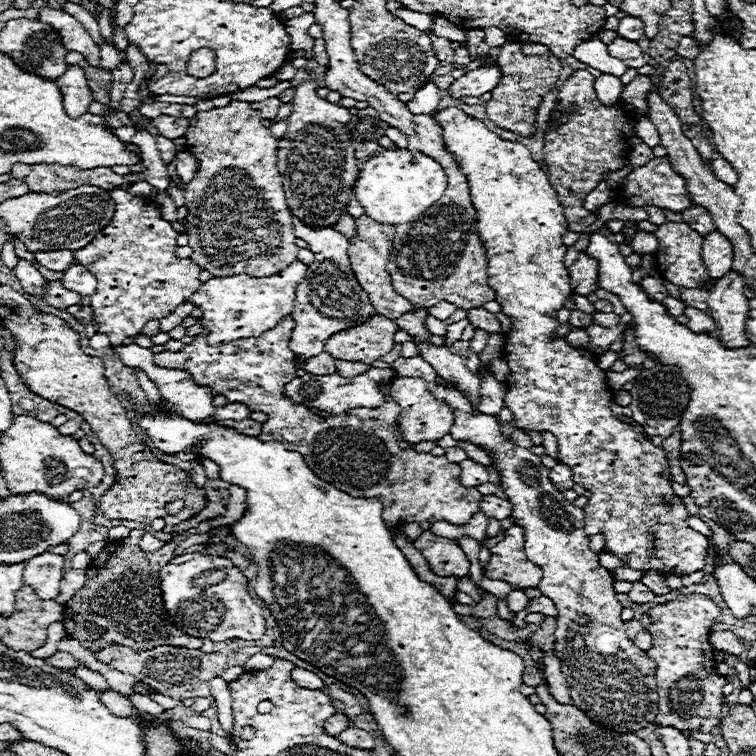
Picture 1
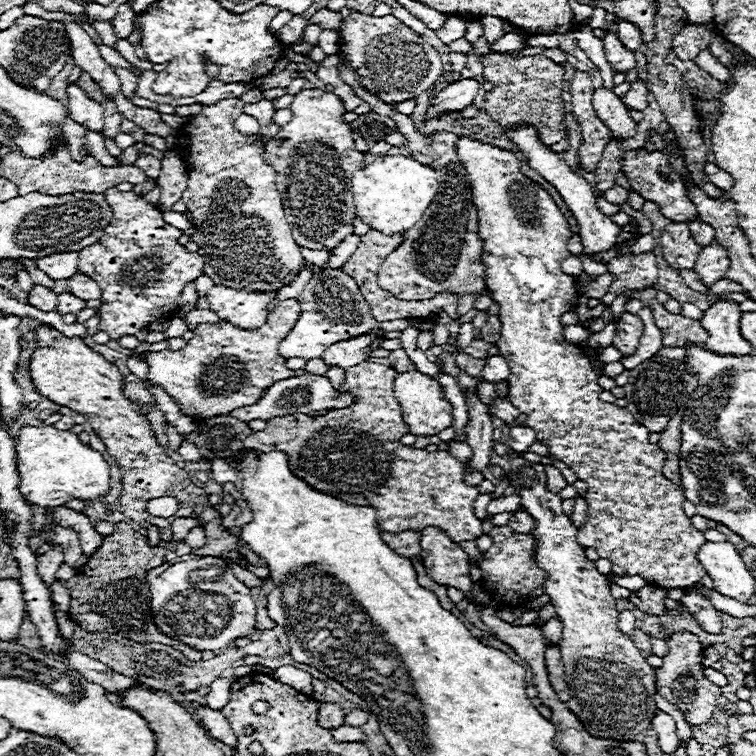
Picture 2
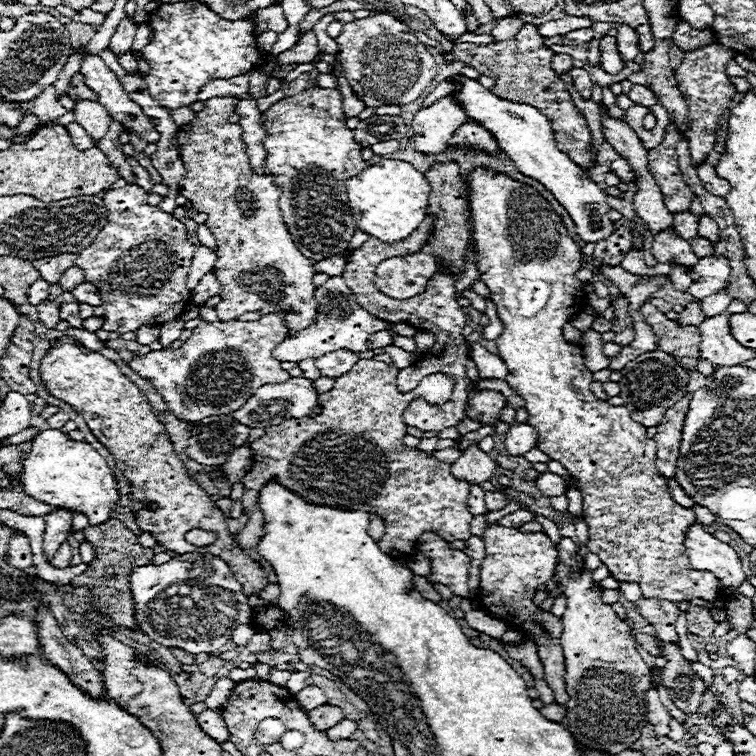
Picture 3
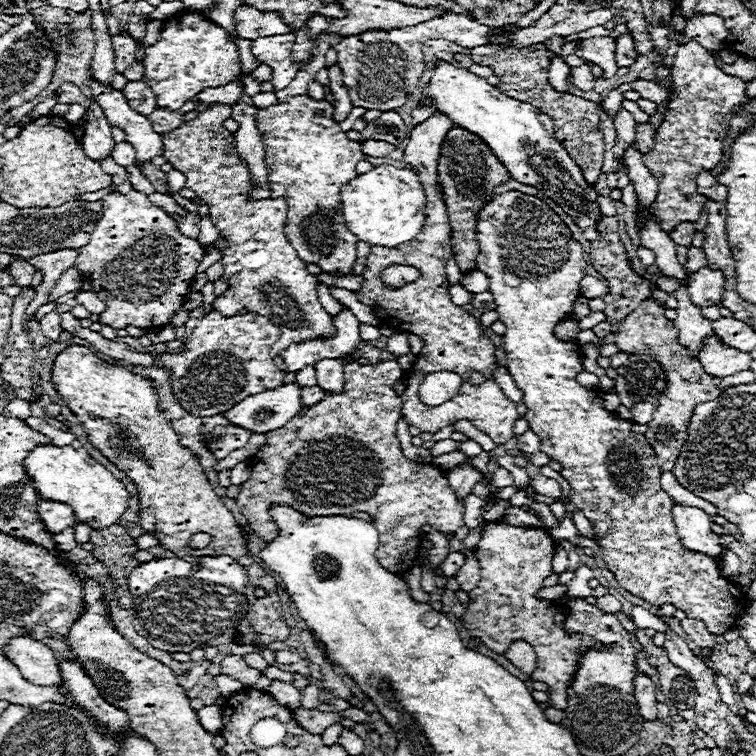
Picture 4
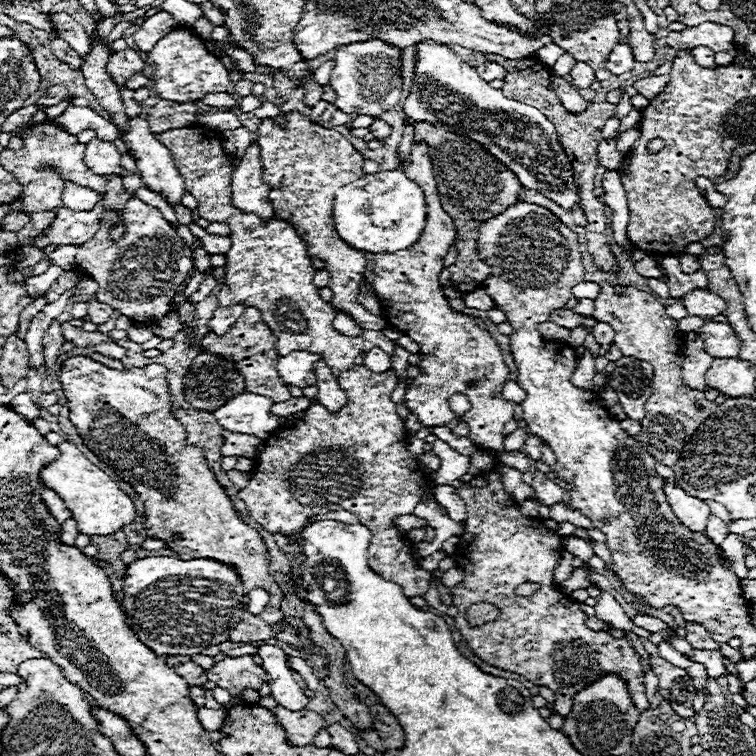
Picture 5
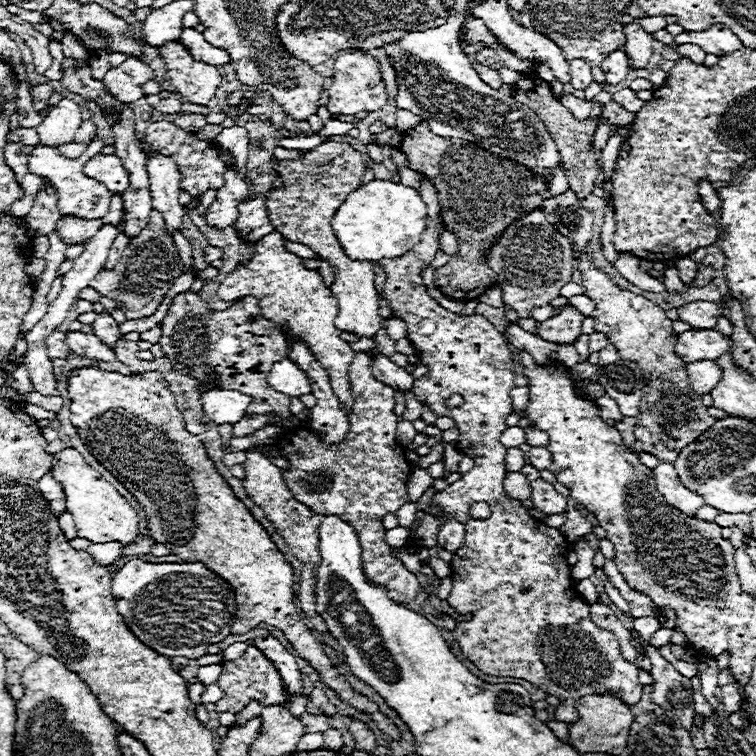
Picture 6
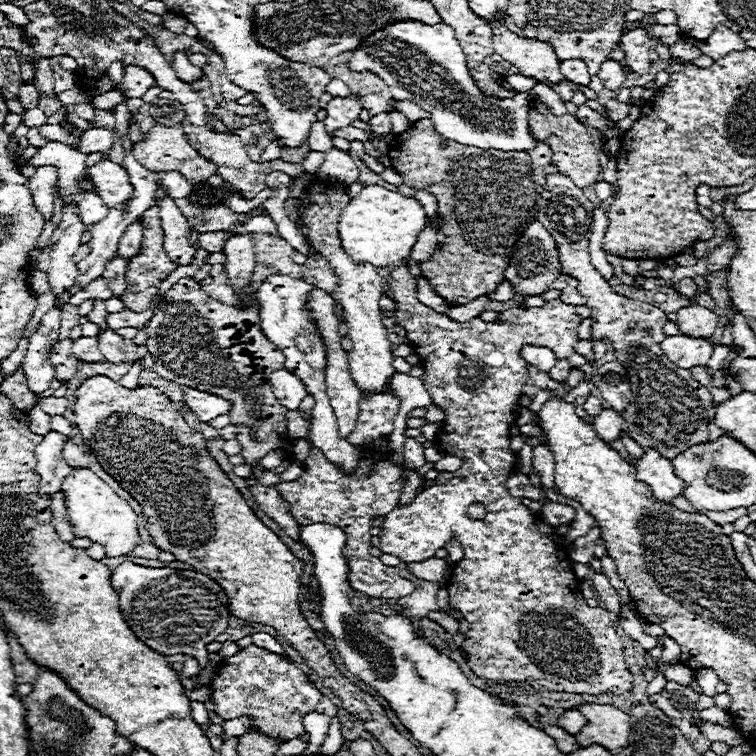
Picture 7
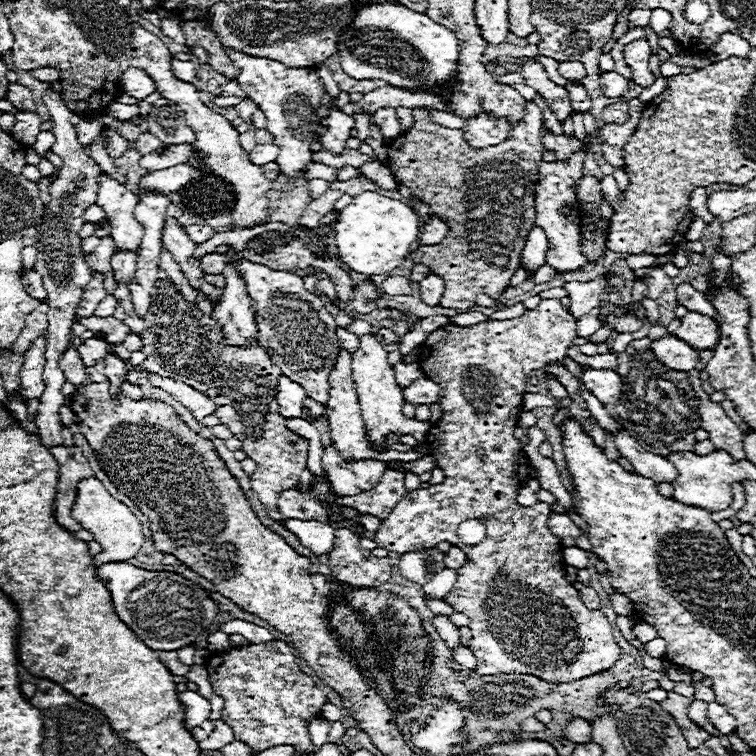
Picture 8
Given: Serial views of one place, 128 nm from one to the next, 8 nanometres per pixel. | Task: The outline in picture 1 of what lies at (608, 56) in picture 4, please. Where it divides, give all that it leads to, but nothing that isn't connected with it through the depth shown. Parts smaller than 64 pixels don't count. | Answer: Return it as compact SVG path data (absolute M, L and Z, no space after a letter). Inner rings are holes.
M616 38L608 46L608 54L614 56L614 58L624 60L628 68L642 68L646 64L646 58L644 58L644 52L642 52L640 44L638 42L632 42L632 40Z

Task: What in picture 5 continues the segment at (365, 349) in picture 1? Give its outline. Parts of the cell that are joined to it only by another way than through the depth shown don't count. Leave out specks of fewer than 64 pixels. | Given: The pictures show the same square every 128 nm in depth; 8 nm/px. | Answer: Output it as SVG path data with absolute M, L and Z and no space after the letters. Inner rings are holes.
M316 362L316 386L318 386L318 402L324 404L328 410L336 412L346 404L346 392L340 388L338 378L332 374L328 364Z

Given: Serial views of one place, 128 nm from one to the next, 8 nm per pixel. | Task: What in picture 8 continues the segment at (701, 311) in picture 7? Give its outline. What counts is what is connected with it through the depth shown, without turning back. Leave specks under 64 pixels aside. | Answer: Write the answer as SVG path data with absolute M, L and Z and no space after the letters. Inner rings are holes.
M688 310L682 316L682 322L676 330L676 336L684 338L684 342L692 342L692 346L696 346L696 350L706 350L706 348L716 346L718 326L716 326L714 318Z

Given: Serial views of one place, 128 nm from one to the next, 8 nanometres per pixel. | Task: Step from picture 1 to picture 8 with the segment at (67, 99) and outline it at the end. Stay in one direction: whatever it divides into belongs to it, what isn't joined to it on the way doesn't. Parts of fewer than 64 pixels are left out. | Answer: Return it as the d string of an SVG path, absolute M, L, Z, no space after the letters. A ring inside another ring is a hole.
M100 174L98 176L98 198L96 204L100 208L104 208L106 216L112 222L112 240L116 242L116 250L138 250L140 248L140 240L142 240L142 226L140 222L134 218L134 206L138 202L138 196L132 194L124 184L120 184L116 178L108 176L108 174Z

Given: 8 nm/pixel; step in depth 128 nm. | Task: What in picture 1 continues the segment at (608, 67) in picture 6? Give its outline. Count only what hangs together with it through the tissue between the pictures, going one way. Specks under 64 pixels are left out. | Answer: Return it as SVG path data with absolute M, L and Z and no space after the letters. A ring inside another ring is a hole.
M624 16L624 18L620 18L616 32L620 38L632 38L634 42L638 42L644 36L644 24L636 16Z

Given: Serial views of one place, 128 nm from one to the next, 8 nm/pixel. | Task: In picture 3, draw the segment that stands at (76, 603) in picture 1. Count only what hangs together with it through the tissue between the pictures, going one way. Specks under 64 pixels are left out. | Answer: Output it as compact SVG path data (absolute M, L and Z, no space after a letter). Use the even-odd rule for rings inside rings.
M110 518L104 522L104 526L88 526L86 528L86 540L94 546L94 560L88 564L88 568L72 580L72 586L86 586L94 594L94 606L100 610L100 614L106 614L116 626L120 628L138 628L138 622L134 618L134 596L130 588L130 572L136 566L152 564L154 550L144 548L138 544L138 536L132 534L120 520Z

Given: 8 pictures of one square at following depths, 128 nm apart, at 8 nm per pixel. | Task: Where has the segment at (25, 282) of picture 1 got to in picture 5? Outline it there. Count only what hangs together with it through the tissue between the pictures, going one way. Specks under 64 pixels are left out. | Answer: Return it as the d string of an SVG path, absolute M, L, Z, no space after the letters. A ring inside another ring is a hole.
M54 320L52 326L48 326L42 344L44 344L44 356L46 356L46 360L54 362L58 358L58 354L60 354L62 344L64 344L64 336L60 332L60 322L58 320Z

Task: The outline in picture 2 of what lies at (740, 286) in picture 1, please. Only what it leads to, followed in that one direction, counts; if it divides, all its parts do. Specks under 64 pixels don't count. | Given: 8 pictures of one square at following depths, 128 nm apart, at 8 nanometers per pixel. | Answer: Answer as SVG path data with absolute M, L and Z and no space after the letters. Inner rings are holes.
M722 294L702 318L702 326L710 334L706 346L716 354L752 354L754 346L740 334L742 314L740 304L726 300L726 294Z

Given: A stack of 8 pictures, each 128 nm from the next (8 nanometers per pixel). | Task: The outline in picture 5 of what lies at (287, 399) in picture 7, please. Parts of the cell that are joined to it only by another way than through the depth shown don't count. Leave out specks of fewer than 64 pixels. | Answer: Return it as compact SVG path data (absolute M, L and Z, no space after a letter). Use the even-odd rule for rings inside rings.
M296 350L288 356L278 358L278 370L282 376L284 384L294 384L294 386L310 386L314 384L314 362L318 362L320 356L306 352L306 350Z

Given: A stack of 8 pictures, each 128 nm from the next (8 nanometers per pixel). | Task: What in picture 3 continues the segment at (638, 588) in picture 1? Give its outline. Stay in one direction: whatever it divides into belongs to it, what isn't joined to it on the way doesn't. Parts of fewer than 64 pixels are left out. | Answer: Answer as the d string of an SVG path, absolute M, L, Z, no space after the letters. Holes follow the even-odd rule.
M640 598L634 604L634 610L654 626L660 640L676 644L678 634L674 630L674 622L678 618L678 606L674 602L660 598Z

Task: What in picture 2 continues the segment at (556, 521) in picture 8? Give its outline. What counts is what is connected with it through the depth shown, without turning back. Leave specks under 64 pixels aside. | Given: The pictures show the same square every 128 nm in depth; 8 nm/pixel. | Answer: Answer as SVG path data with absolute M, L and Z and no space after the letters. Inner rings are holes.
M548 464L546 466L546 474L548 474L548 490L556 490L556 492L560 492L560 490L564 490L568 484L566 484L566 478L562 476L562 472L556 468L556 466L552 466L552 464Z

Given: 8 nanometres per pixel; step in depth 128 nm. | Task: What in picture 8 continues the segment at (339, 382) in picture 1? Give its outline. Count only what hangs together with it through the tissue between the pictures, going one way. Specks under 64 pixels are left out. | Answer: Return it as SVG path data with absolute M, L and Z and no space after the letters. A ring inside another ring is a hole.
M150 374L150 384L158 386L158 388L166 390L170 396L174 396L174 400L178 400L182 406L186 406L196 420L202 420L204 416L210 416L216 412L216 404L206 394L198 392L196 388L192 388L184 382L176 382L170 378L162 378L158 374Z

